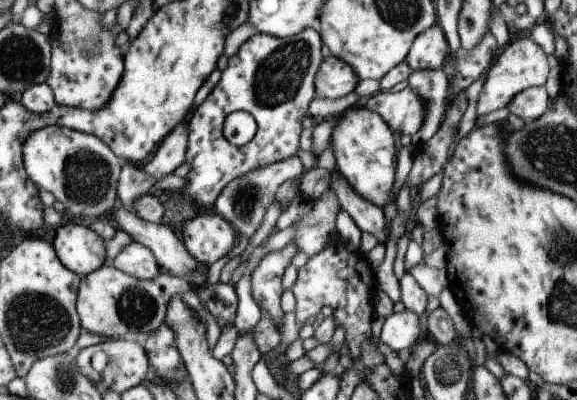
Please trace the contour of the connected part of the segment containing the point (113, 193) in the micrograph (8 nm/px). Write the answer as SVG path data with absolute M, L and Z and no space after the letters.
M47 126L30 132L23 141L23 165L31 182L40 191L49 192L64 205L64 212L73 220L95 220L119 205L117 186L122 162L98 137L66 127Z

